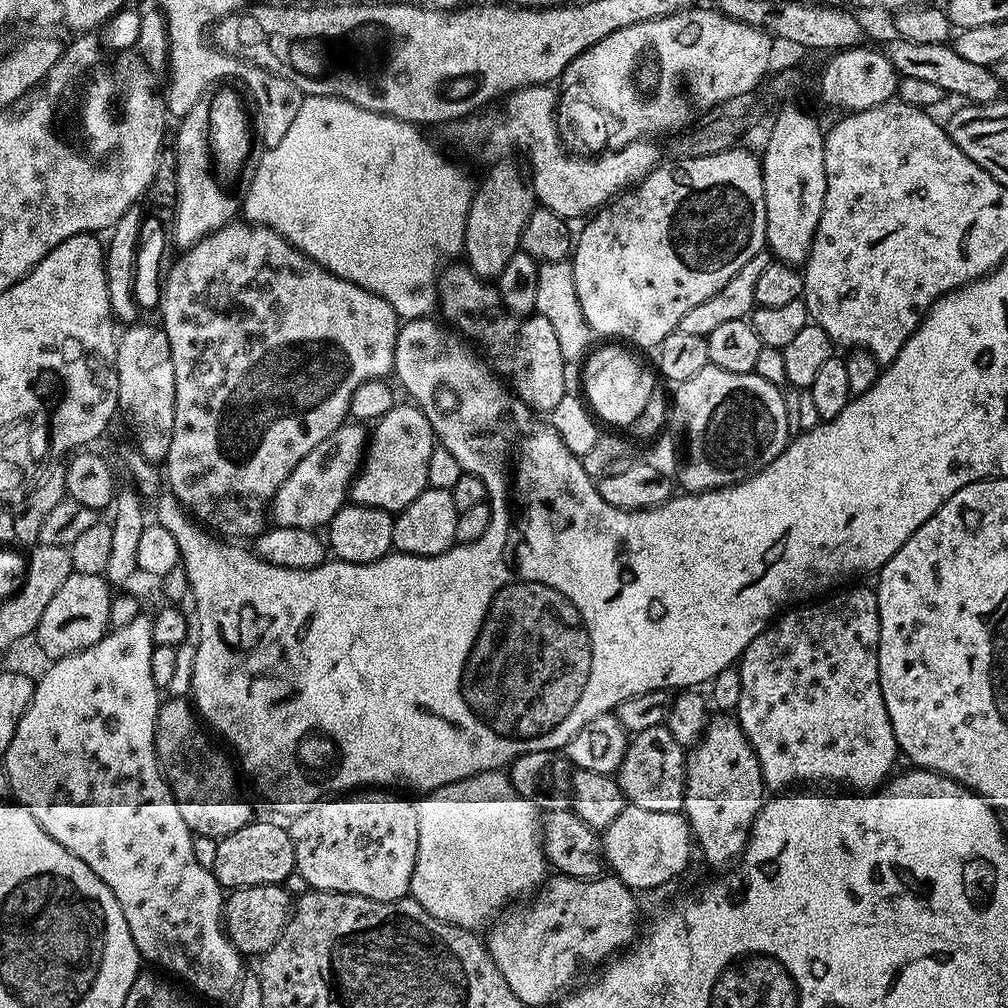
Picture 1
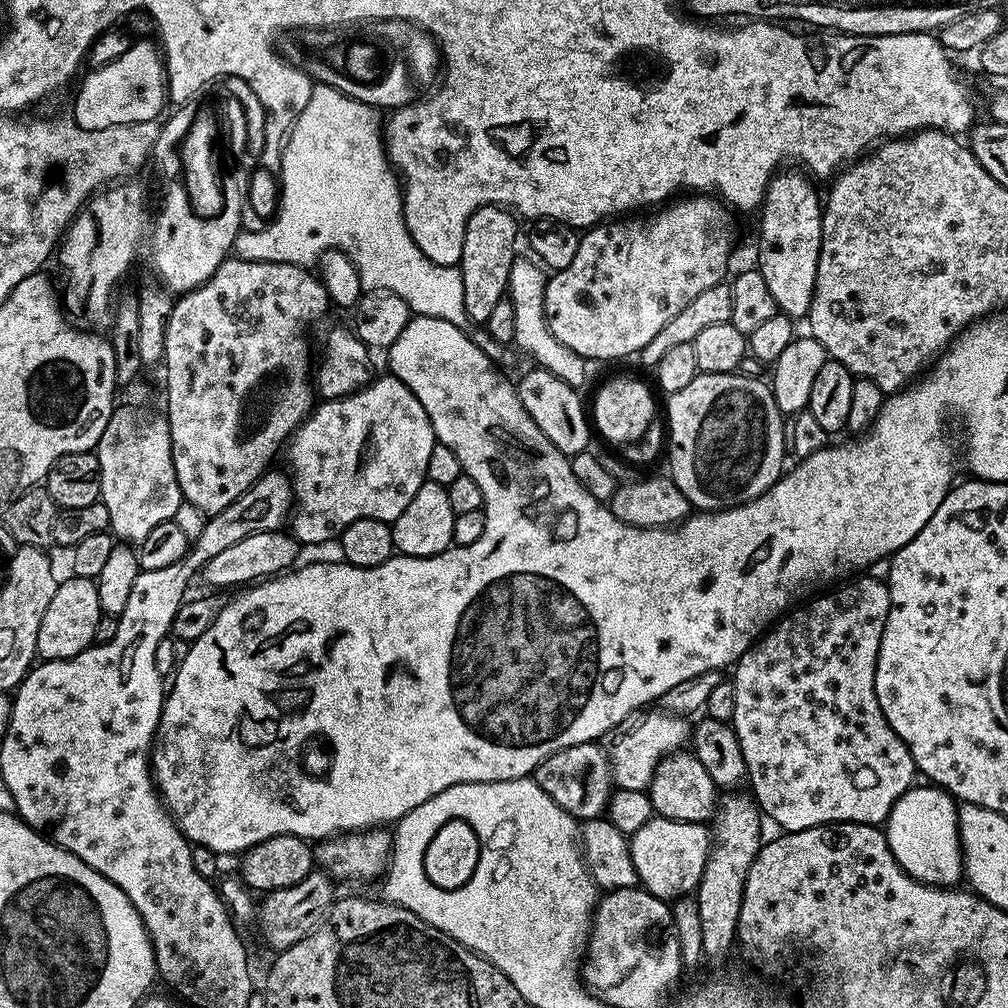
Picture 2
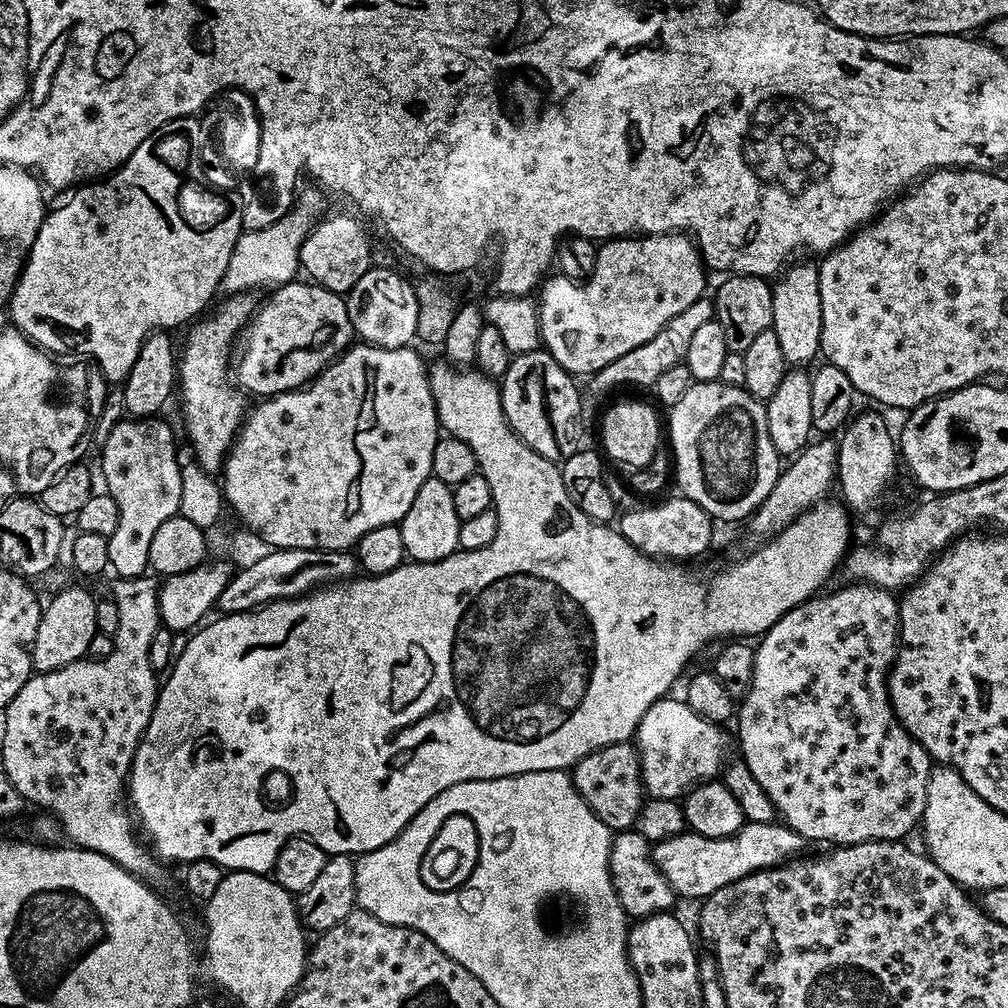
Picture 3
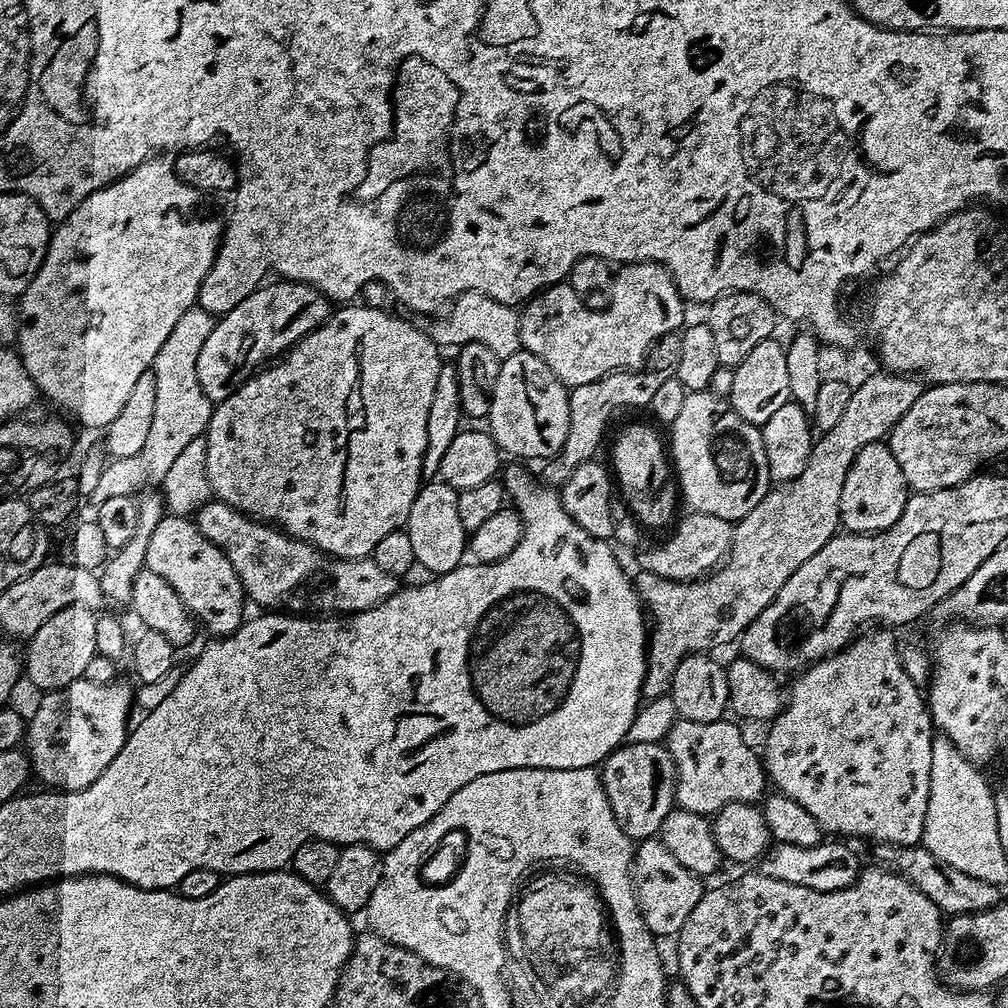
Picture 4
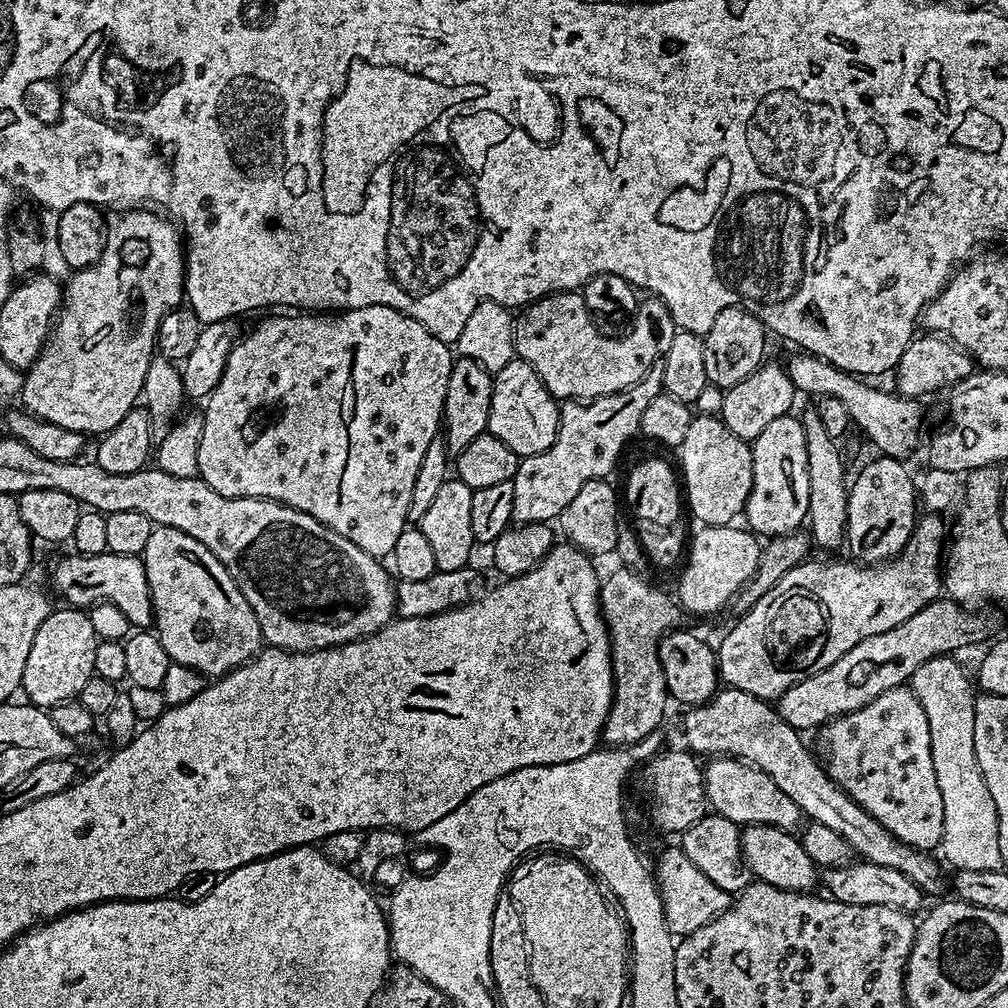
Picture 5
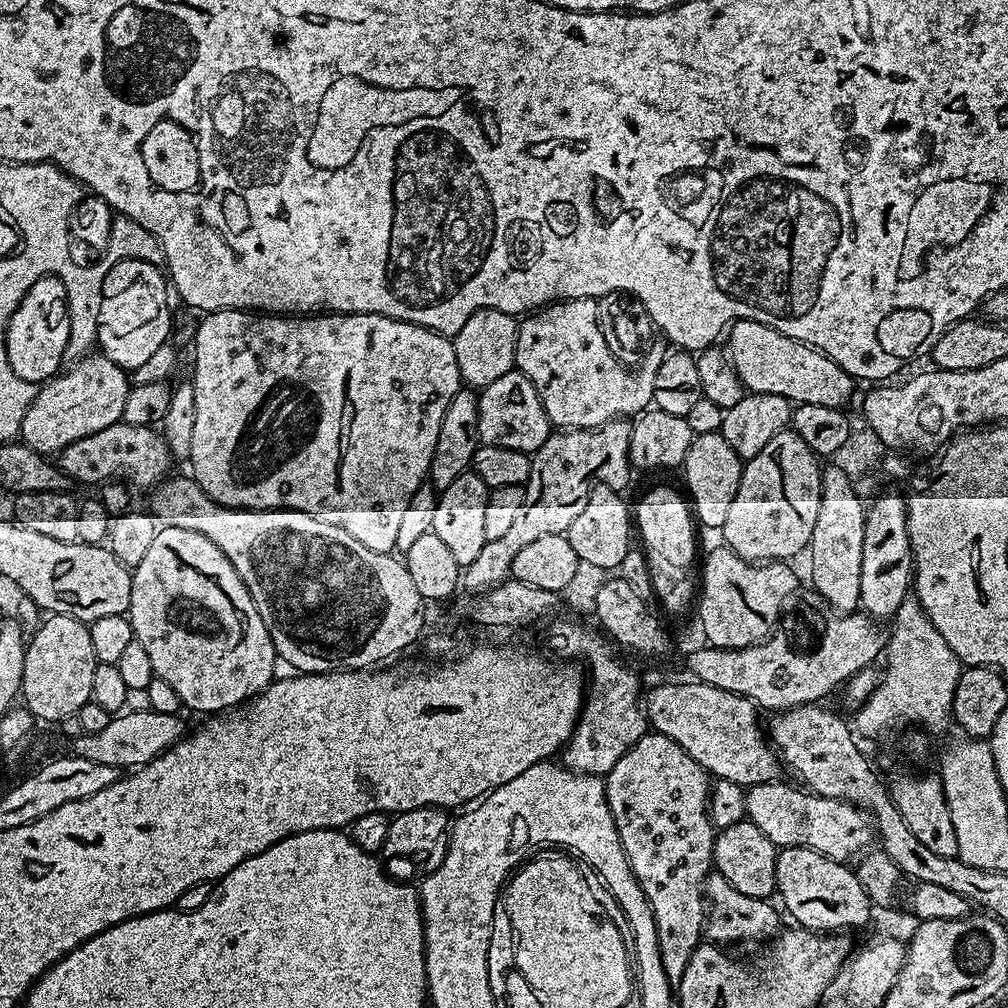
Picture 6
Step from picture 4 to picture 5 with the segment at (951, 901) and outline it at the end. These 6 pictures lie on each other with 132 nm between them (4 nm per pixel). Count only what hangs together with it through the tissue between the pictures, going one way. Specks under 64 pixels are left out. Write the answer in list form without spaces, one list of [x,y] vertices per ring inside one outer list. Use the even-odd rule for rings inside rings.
[[[725,687],[717,691],[711,700],[689,707],[685,712],[688,713],[684,716],[684,744],[697,757],[730,756],[733,760],[742,760],[745,764],[762,770],[774,778],[774,786],[778,786],[778,790],[782,790],[782,794],[787,794],[794,806],[798,806],[801,817],[811,823],[827,826],[841,838],[846,838],[853,853],[861,861],[890,866],[890,870],[906,874],[906,878],[910,878],[910,882],[914,882],[914,886],[918,886],[925,897],[940,898],[945,895],[941,861],[936,861],[935,855],[920,852],[894,838],[886,826],[866,814],[858,802],[849,798],[828,777],[825,767],[818,760],[816,762],[811,750],[804,745],[804,740],[800,737],[803,735],[791,728],[769,701],[760,700],[754,694],[746,694],[746,690]]]

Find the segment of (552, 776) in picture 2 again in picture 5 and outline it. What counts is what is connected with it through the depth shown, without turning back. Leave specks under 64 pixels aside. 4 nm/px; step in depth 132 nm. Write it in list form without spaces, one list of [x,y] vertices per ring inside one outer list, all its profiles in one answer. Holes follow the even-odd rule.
[[[681,749],[661,751],[647,761],[641,769],[654,798],[650,808],[652,820],[660,831],[673,832],[673,834],[684,832],[708,812],[703,769],[691,751]]]

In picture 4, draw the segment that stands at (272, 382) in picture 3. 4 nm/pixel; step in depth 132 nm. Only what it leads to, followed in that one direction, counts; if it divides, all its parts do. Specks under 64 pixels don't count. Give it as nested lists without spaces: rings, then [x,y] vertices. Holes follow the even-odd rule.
[[[283,278],[277,279],[275,282],[277,284],[271,284],[271,282],[265,283],[263,286],[257,288],[255,292],[251,292],[246,298],[242,298],[242,302],[238,302],[238,306],[234,306],[234,310],[224,312],[221,315],[222,318],[219,317],[216,320],[214,330],[210,330],[210,338],[206,338],[206,343],[202,345],[202,350],[198,350],[198,362],[196,363],[198,366],[198,382],[202,386],[206,398],[210,398],[213,402],[225,400],[229,394],[235,392],[237,388],[241,388],[247,380],[256,375],[261,368],[283,356],[285,352],[289,352],[302,337],[308,336],[318,326],[325,324],[328,321],[328,317],[332,315],[334,308],[328,297],[317,288],[313,288],[311,284],[302,284],[299,280],[286,280]]]

